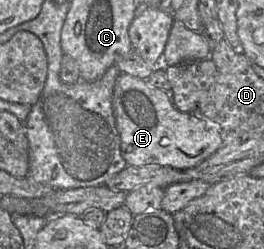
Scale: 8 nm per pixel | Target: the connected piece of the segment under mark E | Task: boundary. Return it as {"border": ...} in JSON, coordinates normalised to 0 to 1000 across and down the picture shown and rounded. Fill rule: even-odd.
{"border":[[[477,293],[443,313],[424,426],[458,562],[458,622],[489,667],[636,667],[670,683],[742,671],[837,582],[830,514],[742,442],[689,454],[652,414],[648,386]]]}

